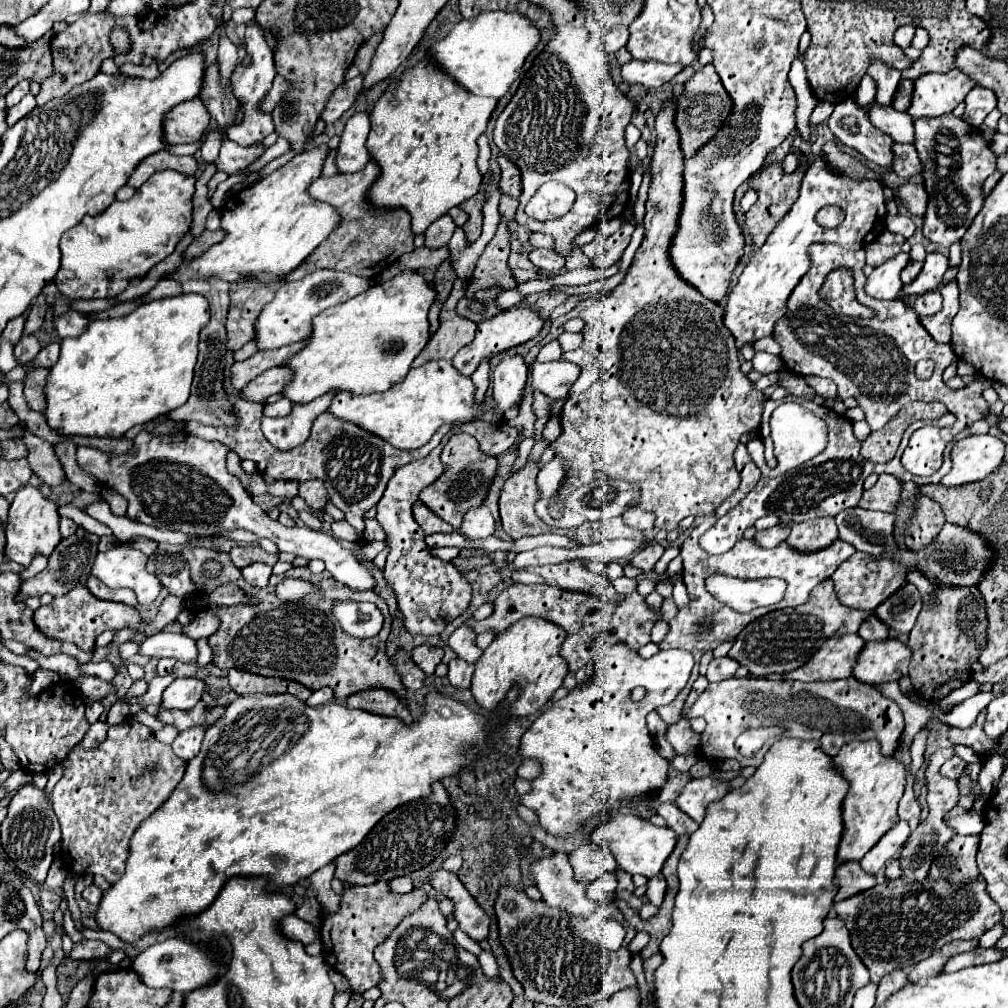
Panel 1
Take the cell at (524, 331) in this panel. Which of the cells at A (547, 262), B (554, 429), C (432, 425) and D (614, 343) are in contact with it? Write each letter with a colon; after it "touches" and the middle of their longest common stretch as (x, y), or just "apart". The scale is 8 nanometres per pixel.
A: apart
B: apart
C: touches (459, 370)
D: apart

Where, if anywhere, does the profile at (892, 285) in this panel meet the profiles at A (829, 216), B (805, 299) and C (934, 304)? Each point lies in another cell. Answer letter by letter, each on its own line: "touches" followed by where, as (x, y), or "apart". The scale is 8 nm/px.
A: apart
B: touches (875, 297)
C: apart

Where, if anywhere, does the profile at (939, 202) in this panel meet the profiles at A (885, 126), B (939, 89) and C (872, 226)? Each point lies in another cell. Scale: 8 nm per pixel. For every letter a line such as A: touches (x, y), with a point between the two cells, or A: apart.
A: touches (913, 131)
B: touches (933, 117)
C: apart

